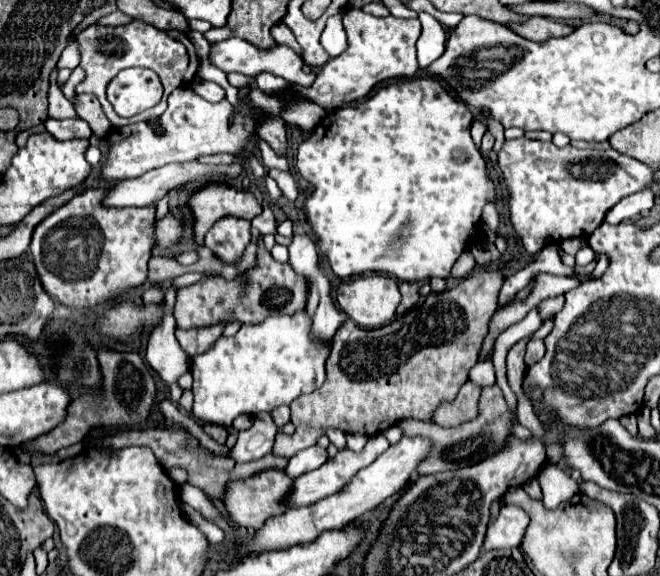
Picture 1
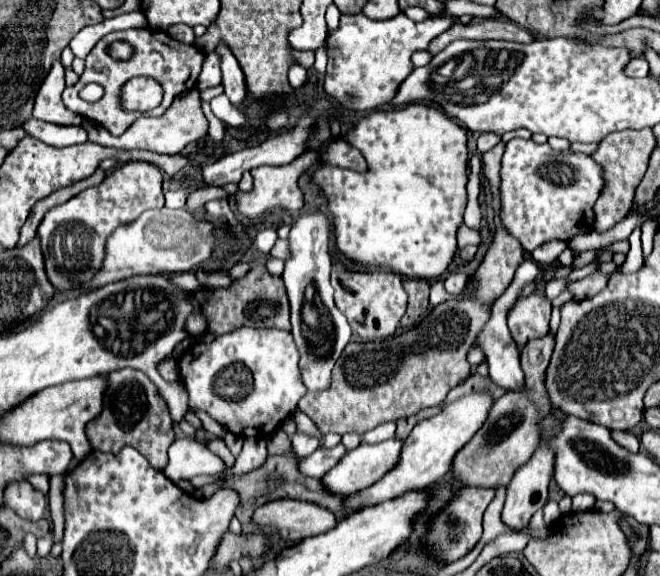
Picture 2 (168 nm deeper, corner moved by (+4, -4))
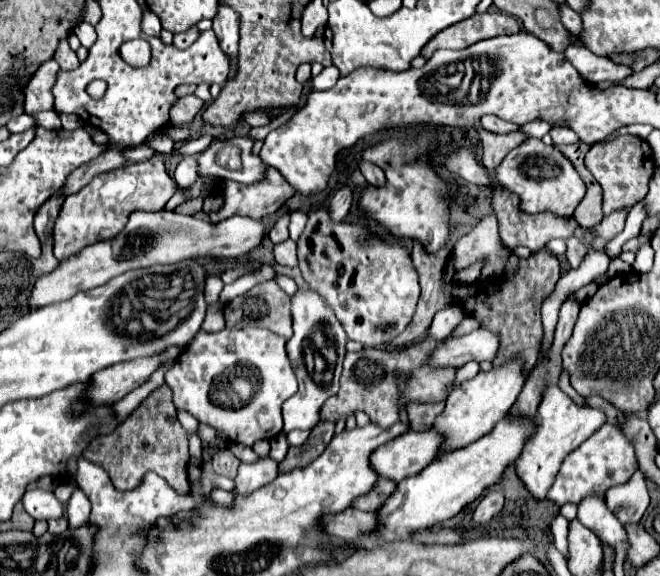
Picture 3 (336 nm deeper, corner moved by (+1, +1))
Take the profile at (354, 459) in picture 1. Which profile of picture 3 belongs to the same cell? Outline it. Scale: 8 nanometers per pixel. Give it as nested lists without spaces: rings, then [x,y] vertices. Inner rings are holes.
[[[436,429],[408,431],[398,439],[392,439],[384,447],[376,449],[370,457],[378,475],[400,481],[418,475],[428,463],[432,463],[442,449],[442,437]]]

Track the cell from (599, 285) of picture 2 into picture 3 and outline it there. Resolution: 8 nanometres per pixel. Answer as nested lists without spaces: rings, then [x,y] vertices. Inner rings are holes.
[[[612,259],[610,261],[610,269],[608,269],[608,277],[616,277],[616,275],[624,275],[624,273],[630,273],[632,271],[632,265],[624,263],[622,259]]]

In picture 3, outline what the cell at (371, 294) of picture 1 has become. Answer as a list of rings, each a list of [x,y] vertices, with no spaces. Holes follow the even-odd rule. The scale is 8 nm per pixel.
[[[326,209],[312,211],[308,217],[306,229],[298,239],[298,267],[302,271],[304,281],[310,287],[316,287],[316,291],[324,295],[328,307],[336,311],[336,319],[340,319],[340,323],[344,323],[344,331],[348,331],[348,339],[358,341],[364,347],[378,349],[390,343],[394,337],[402,333],[402,325],[406,329],[416,311],[420,285],[406,245],[400,241],[386,241],[374,229],[358,223],[344,223],[344,221],[332,223]]]

